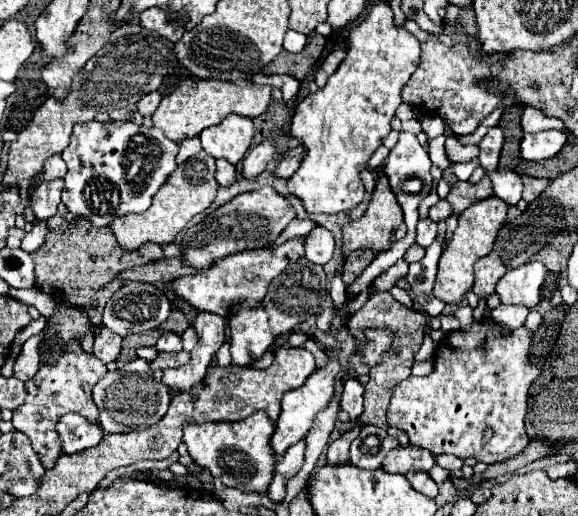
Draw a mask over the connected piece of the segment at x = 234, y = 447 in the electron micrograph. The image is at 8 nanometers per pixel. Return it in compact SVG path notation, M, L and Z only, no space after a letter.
M254 411L250 419L236 423L184 425L184 443L188 445L190 457L226 487L234 487L242 493L266 493L276 465L274 453L270 453L270 433L274 433L274 425L264 411Z

